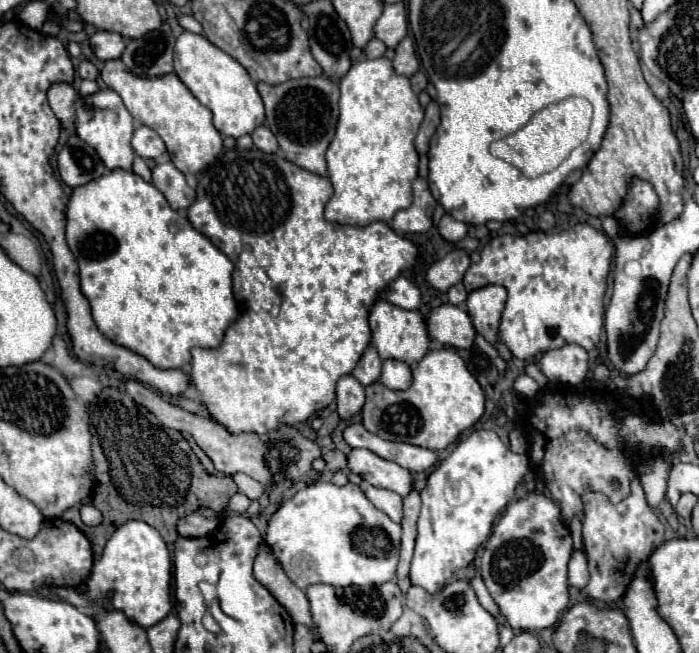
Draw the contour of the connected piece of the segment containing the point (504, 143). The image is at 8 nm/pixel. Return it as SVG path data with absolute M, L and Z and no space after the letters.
M569 97L561 103L549 105L543 111L535 113L531 121L521 127L519 131L497 139L491 143L491 153L511 165L515 165L525 177L537 177L543 175L551 169L555 169L563 159L569 157L569 153L579 147L587 135L589 135L589 125L591 125L593 109L591 103L583 97Z

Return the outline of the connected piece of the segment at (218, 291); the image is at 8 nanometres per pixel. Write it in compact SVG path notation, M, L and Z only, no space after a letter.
M113 169L105 175L101 175L99 179L93 179L85 185L79 185L71 191L69 203L67 203L67 245L79 265L79 277L81 277L81 291L87 297L87 301L91 303L91 311L93 311L93 319L97 329L111 339L113 343L127 347L129 351L145 357L147 361L151 361L155 367L161 369L173 369L179 367L183 363L191 361L191 349L193 347L217 347L223 339L223 333L227 329L227 325L231 321L235 321L237 317L237 305L235 305L235 297L233 297L233 289L231 289L231 271L233 265L229 261L229 257L225 253L221 253L219 249L215 249L215 245L197 229L191 227L191 223L179 215L177 211L173 211L167 203L167 199L147 181L143 181L139 175L135 175L133 171L123 171L123 169Z

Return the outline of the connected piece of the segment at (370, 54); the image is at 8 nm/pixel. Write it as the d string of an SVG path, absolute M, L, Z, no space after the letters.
M371 39L371 41L365 45L363 51L365 51L365 57L367 57L367 59L377 59L377 57L381 57L381 55L385 53L385 49L387 49L387 47L385 47L379 39Z

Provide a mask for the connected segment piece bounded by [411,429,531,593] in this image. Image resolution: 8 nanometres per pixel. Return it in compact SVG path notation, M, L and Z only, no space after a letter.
M477 429L459 441L453 453L431 471L421 491L423 505L417 521L419 535L411 561L411 583L437 593L455 571L471 565L479 547L491 535L495 517L511 503L515 487L529 469L529 457L505 447L495 431Z

